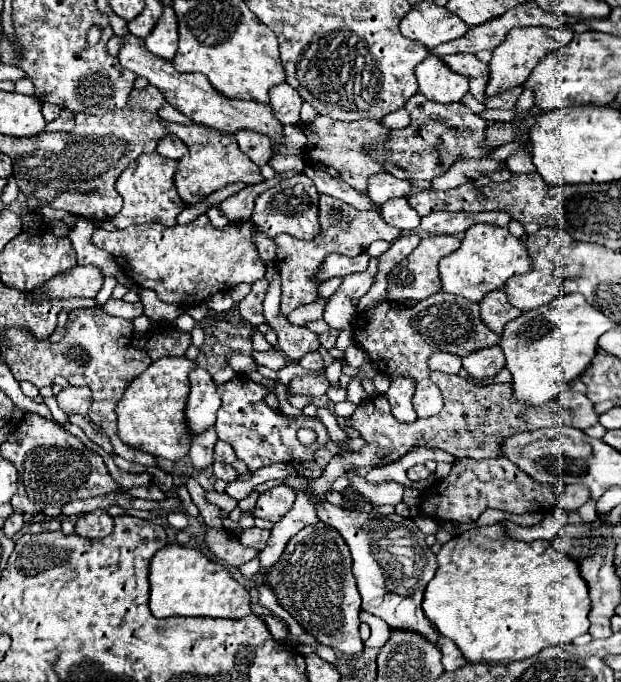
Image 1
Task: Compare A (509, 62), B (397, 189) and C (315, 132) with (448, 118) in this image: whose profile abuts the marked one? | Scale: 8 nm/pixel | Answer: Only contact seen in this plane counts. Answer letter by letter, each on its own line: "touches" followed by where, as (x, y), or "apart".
A: apart
B: touches (397, 177)
C: touches (376, 156)

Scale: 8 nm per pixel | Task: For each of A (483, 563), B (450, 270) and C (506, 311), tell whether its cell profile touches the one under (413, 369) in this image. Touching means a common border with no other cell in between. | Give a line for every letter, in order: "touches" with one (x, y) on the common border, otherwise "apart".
A: apart
B: touches (460, 295)
C: touches (484, 322)

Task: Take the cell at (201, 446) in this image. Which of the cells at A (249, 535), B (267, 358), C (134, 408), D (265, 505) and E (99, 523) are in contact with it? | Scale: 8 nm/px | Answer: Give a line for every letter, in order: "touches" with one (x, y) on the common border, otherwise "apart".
A: apart
B: apart
C: touches (189, 446)
D: apart
E: apart

